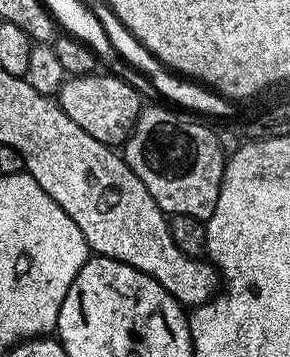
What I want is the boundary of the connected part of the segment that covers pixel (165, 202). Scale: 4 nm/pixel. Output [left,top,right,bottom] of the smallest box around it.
[122,106,226,222]

